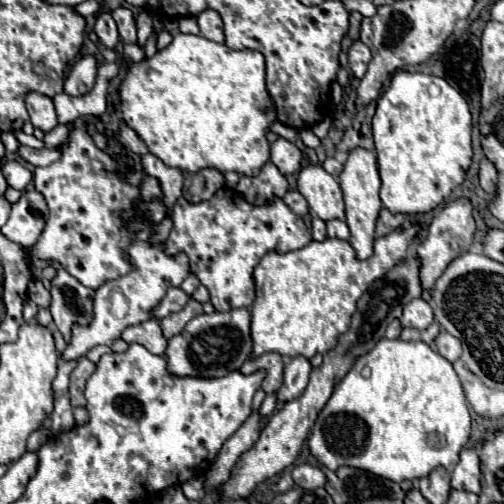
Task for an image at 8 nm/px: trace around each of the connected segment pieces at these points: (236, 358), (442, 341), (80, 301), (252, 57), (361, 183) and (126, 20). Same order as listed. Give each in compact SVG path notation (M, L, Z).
M244 307L194 317L180 335L168 339L166 351L168 371L172 371L172 375L192 375L192 377L224 377L228 371L240 369L250 355L252 355L250 311Z
M440 329L440 335L436 337L436 347L438 347L438 353L446 357L450 363L454 363L462 353L462 343L446 329Z
M58 269L56 277L50 281L50 313L58 331L64 335L66 343L72 339L74 325L90 325L94 319L92 297L94 291L84 287L66 269Z
M178 33L174 35L172 43L164 49L160 49L154 57L152 57L152 69L148 59L142 59L138 63L130 63L126 77L120 83L118 89L118 97L116 97L116 117L120 121L124 121L130 129L136 131L136 135L146 143L148 151L152 155L156 155L164 165L168 167L176 167L182 171L200 171L204 167L216 167L220 171L236 171L240 175L256 175L256 171L260 171L260 167L268 161L270 153L268 153L268 141L266 141L266 129L270 123L276 121L276 111L272 109L272 99L266 91L266 63L264 63L264 55L258 51L232 51L226 45L220 43L212 43L200 35L186 35L186 33Z
M356 147L350 151L348 161L344 163L344 169L338 177L338 183L344 191L344 203L346 203L346 223L350 227L350 245L356 249L360 259L368 259L372 255L372 243L374 243L374 227L376 219L382 209L382 201L378 197L380 189L380 177L376 167L376 155L364 147Z
M118 7L112 11L112 17L116 19L120 39L124 43L136 43L136 21L132 11L128 7Z

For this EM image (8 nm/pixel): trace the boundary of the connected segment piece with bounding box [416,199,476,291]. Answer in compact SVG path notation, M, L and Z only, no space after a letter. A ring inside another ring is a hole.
M458 199L454 203L450 203L448 207L444 207L430 223L430 231L428 237L422 245L416 247L416 259L420 261L420 285L422 289L430 291L436 283L436 279L444 273L444 269L448 267L448 263L452 259L456 259L458 255L470 251L472 247L472 235L476 231L476 223L472 217L472 207L468 203L468 199Z

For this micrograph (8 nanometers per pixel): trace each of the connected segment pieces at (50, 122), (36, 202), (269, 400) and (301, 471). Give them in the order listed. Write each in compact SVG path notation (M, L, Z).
M30 91L26 95L26 109L30 113L30 123L34 127L40 127L44 133L58 125L56 109L54 109L54 103L50 97L36 93L36 91Z
M24 191L20 201L12 205L10 219L2 227L2 233L22 247L32 247L44 229L46 217L48 207L44 197L38 191Z
M276 393L267 394L263 403L259 408L260 417L262 420L272 415L273 411L277 406L277 396Z
M296 465L292 469L292 479L298 487L302 489L316 489L316 487L324 487L326 479L324 479L324 473L314 467L314 465Z

